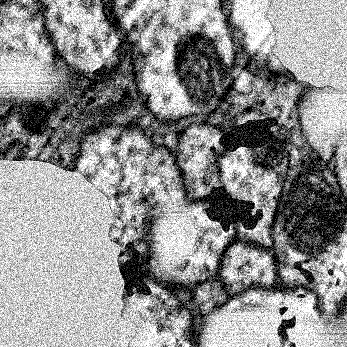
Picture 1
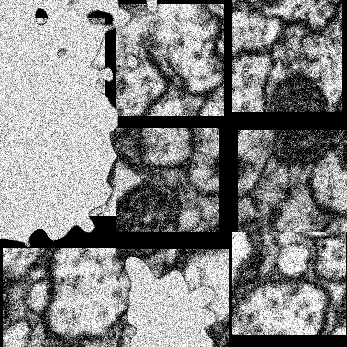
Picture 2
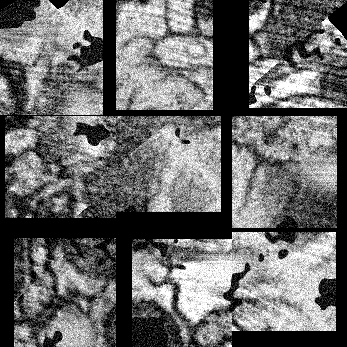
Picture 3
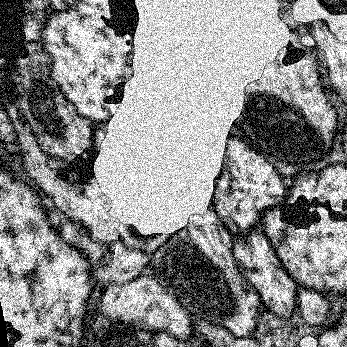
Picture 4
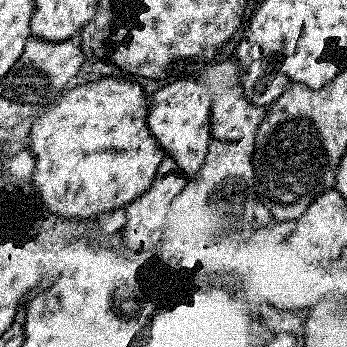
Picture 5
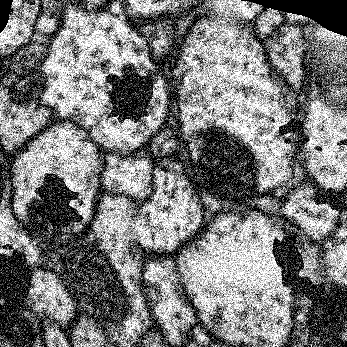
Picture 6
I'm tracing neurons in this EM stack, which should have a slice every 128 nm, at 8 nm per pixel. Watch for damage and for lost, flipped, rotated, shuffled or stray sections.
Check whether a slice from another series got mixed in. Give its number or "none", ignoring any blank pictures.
3

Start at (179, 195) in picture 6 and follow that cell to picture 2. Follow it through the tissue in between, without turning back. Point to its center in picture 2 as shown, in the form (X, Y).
(185, 44)

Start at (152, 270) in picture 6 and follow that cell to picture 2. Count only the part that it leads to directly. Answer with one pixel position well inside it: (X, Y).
(167, 137)

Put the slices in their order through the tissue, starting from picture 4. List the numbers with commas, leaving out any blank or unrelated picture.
4, 6, 5, 1, 2

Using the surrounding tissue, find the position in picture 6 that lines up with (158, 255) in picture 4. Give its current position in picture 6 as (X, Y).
(71, 262)

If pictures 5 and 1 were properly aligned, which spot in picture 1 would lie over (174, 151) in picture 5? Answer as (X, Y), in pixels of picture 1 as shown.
(191, 195)

